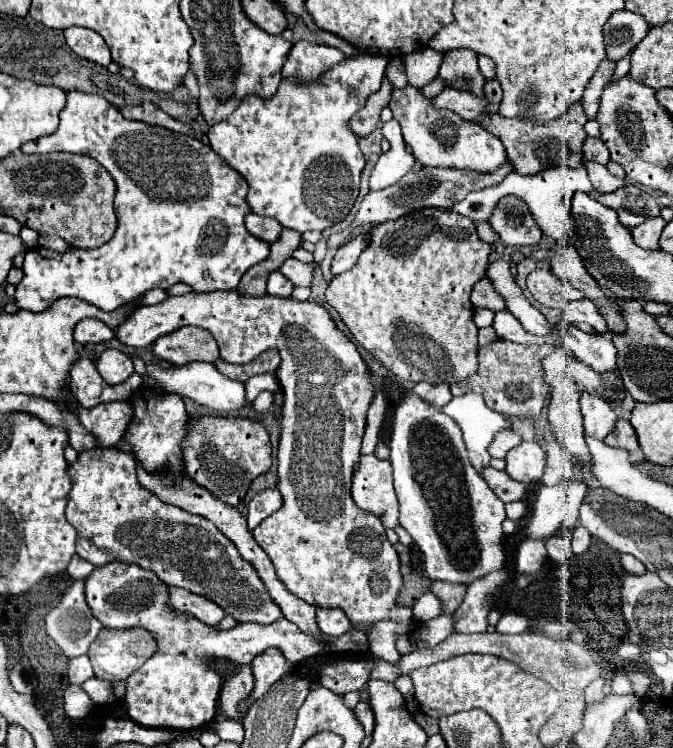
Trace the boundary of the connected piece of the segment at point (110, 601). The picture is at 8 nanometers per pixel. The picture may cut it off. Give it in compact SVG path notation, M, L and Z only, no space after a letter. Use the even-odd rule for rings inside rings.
M110 562L106 566L96 568L86 578L86 602L92 608L92 614L102 622L104 628L146 628L156 636L156 652L146 660L142 668L138 668L134 674L126 680L126 708L134 722L148 726L148 728L176 728L184 732L200 730L208 726L216 718L218 710L218 696L222 688L222 676L218 672L212 672L212 664L218 660L232 660L232 662L252 662L258 654L262 654L266 648L282 648L288 662L298 664L310 656L316 656L322 652L322 644L314 638L306 636L296 628L296 624L280 618L268 626L260 624L238 624L230 630L220 630L216 626L206 626L200 620L192 616L184 616L180 612L172 612L168 608L168 586L152 572L144 570L138 564L128 562Z

